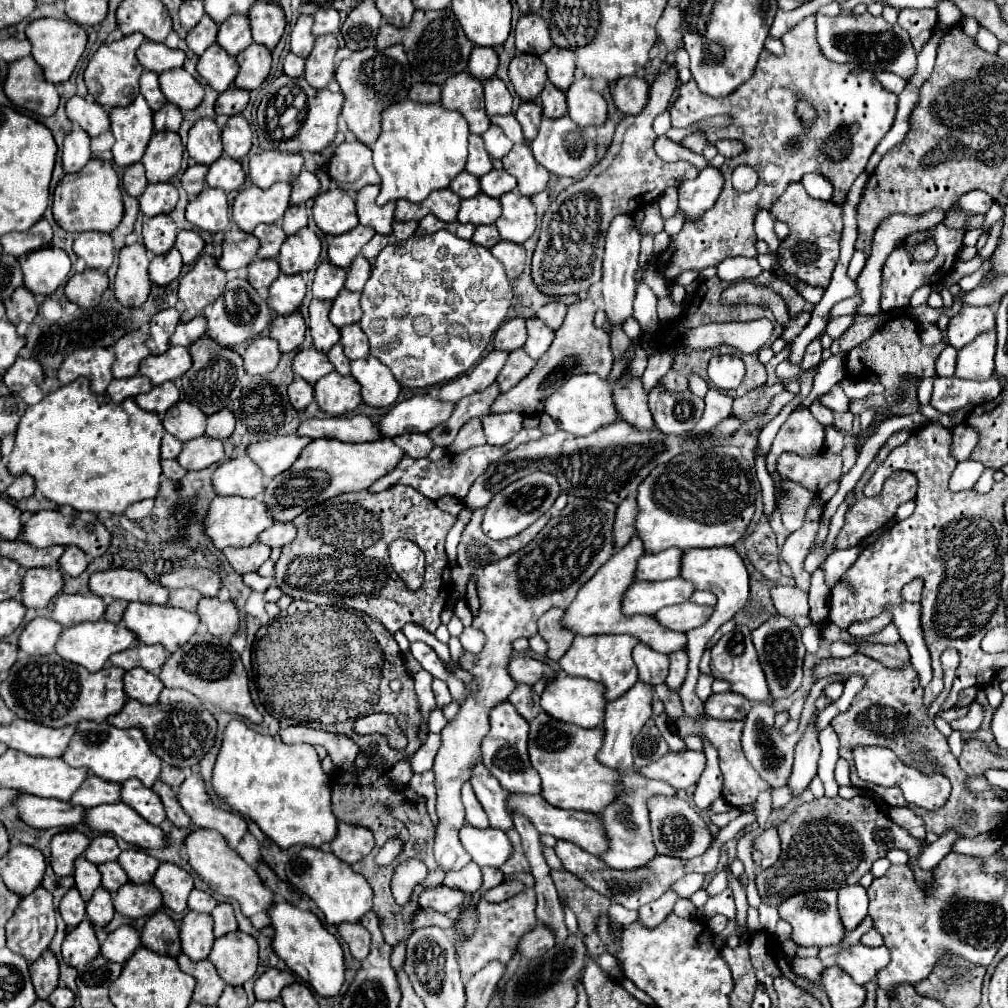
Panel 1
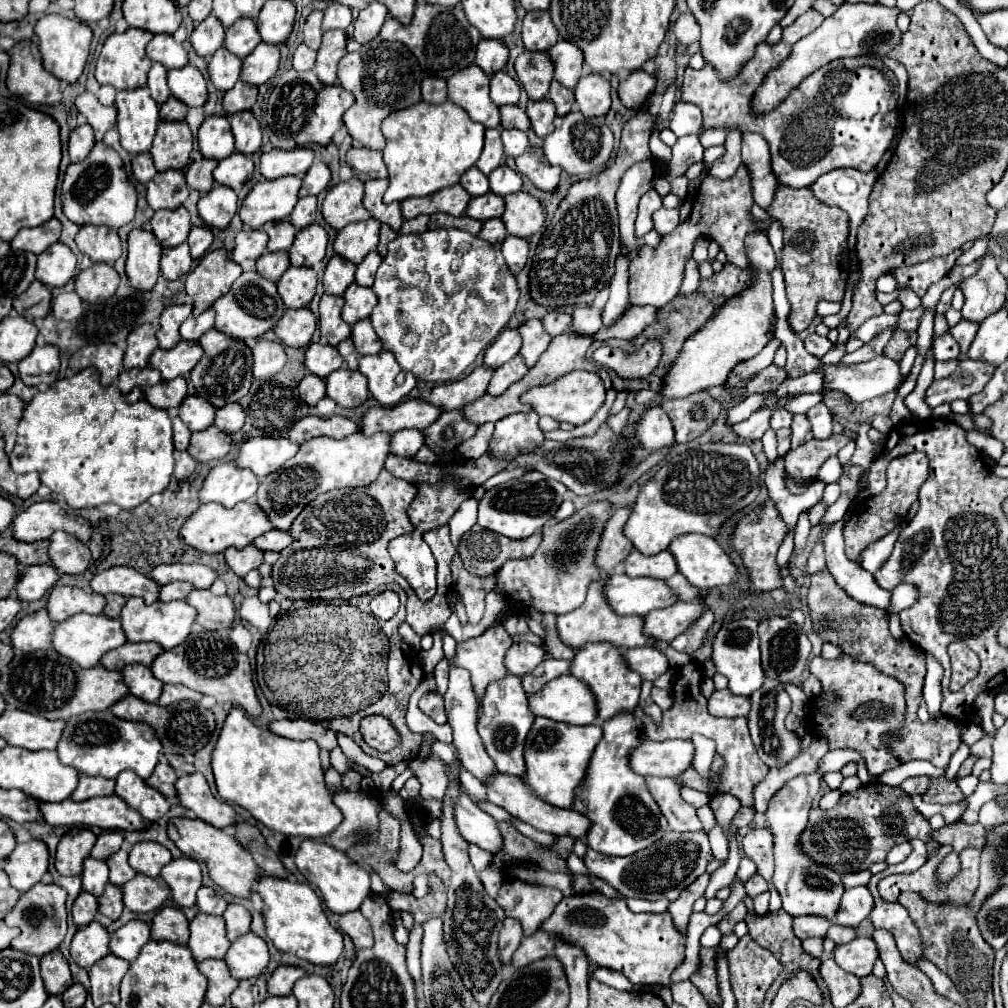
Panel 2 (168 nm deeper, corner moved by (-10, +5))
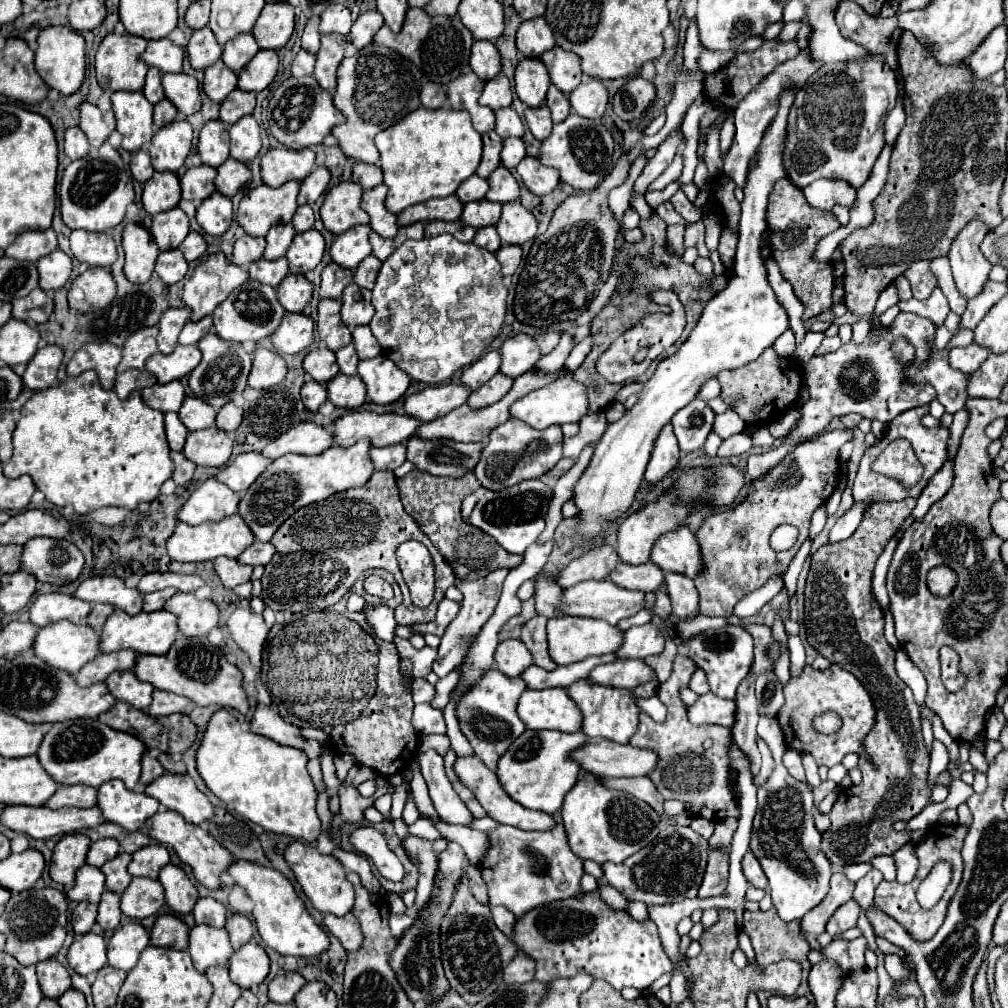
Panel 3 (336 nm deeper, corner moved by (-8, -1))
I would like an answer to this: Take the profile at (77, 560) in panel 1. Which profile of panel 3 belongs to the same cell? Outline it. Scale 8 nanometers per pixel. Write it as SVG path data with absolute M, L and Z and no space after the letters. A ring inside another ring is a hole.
M31 538L23 546L21 570L33 574L39 582L63 586L79 578L83 568L83 554L69 540Z

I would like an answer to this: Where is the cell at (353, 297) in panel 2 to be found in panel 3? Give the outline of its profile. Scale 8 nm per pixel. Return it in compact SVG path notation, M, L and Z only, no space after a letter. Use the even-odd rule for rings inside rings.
M349 284L343 290L343 308L341 318L343 324L349 328L369 324L373 316L373 304L371 304L371 292L365 288L359 288L357 284Z

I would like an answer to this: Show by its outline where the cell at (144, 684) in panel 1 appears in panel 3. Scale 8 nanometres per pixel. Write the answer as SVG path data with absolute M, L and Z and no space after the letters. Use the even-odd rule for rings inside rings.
M125 670L125 672L113 672L105 680L109 692L115 696L115 700L123 700L139 710L147 710L151 704L151 684L143 684L135 680L135 674Z

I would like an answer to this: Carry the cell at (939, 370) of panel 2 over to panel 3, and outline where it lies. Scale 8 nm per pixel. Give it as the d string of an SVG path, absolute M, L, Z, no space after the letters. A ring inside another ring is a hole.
M971 342L969 346L957 346L951 350L949 360L953 368L959 368L961 372L973 374L975 370L981 368L981 364L987 360L987 356L991 354L991 348L981 346L977 342Z

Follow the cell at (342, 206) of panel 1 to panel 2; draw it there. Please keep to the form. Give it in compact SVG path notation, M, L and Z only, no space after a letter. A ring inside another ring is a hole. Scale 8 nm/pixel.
M351 178L347 182L339 182L337 186L327 190L327 196L321 206L321 214L325 222L341 230L347 224L369 220L371 214L363 206L363 182L357 178Z

